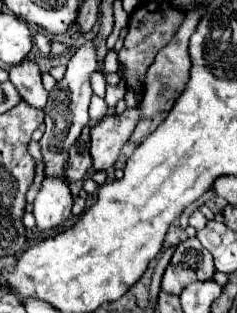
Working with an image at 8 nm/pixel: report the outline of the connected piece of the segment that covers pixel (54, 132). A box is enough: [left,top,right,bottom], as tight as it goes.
[40,39,98,177]

